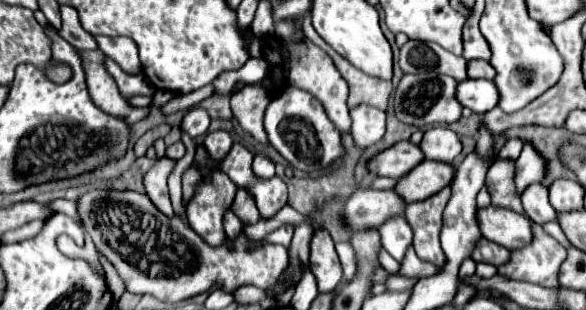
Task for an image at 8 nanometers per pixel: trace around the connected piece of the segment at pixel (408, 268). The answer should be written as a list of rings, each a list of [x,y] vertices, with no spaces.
[[[413,245],[407,249],[403,261],[401,261],[401,267],[399,267],[399,273],[401,277],[409,277],[409,279],[425,279],[425,277],[431,277],[431,275],[437,275],[441,271],[441,267],[429,263],[429,261],[421,261],[415,253]]]

